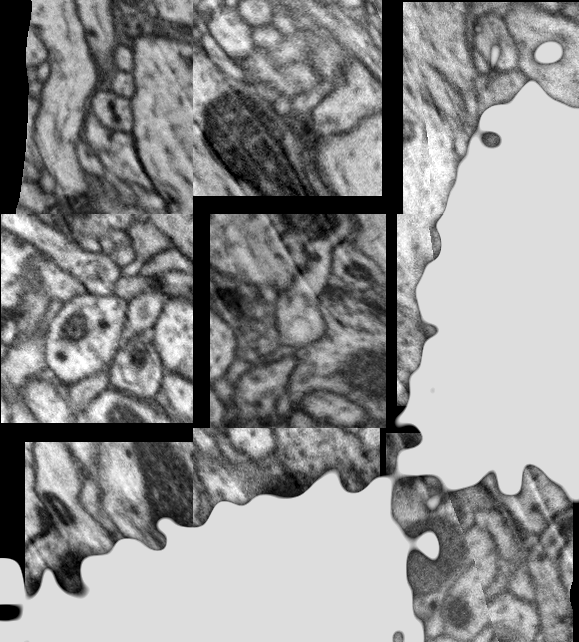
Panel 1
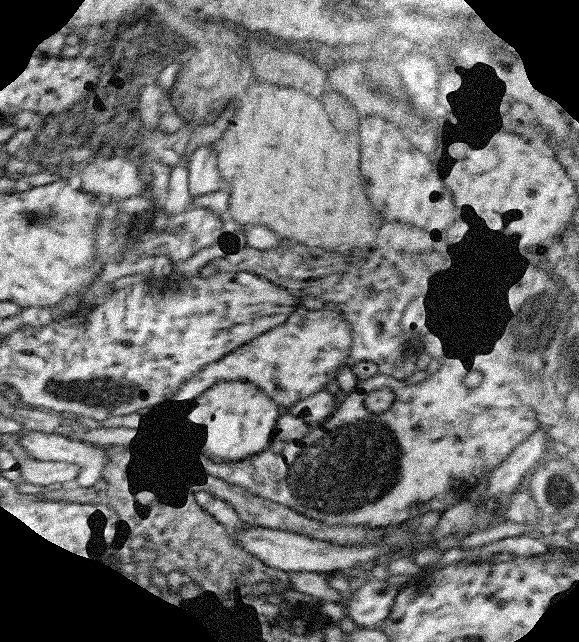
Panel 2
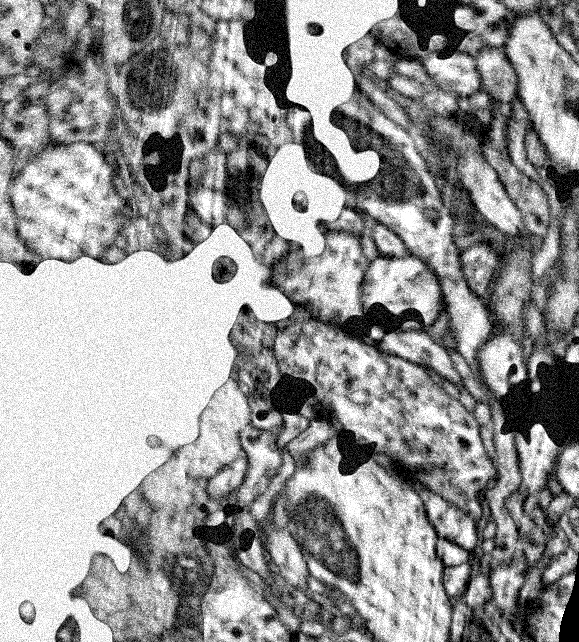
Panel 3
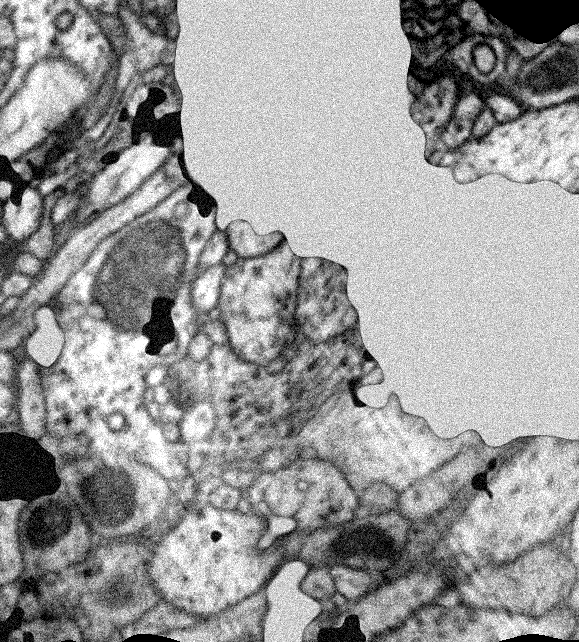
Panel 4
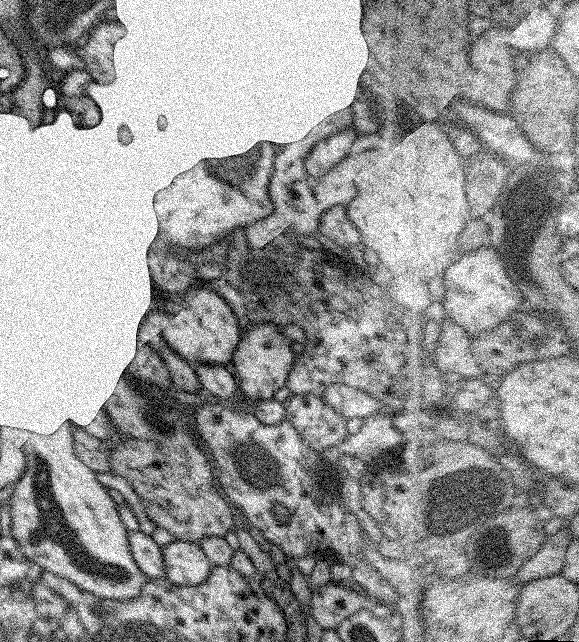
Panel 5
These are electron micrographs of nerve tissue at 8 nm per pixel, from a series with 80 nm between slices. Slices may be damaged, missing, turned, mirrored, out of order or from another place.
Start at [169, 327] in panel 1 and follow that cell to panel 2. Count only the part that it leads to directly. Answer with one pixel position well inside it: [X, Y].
[226, 421]

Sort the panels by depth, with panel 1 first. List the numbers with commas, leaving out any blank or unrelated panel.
1, 5, 3, 4, 2

